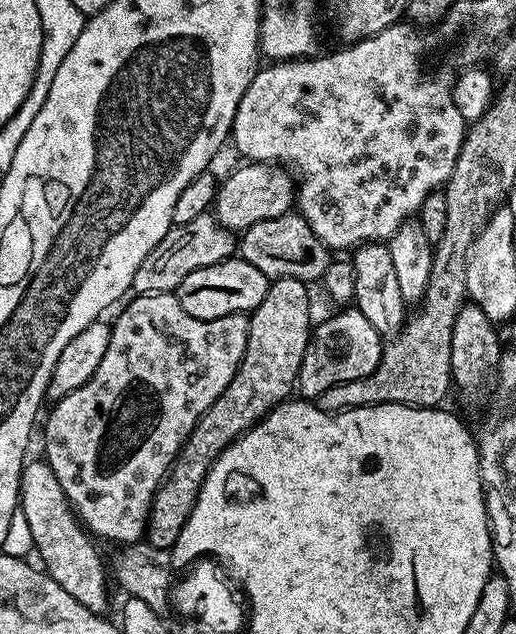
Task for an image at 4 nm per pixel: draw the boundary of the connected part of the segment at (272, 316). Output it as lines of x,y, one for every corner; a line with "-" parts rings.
278,277
270,284
267,295
263,295
263,303
248,314
247,347
231,383
227,383
223,395
219,395
219,399
207,407
199,423
195,423
191,435
169,468
169,474
153,497
147,541
155,548
172,550
183,523
199,499
203,479
207,479
222,451
232,441
239,440
251,426
258,425
274,407
294,392
299,367
311,336
309,289
306,282
294,277

